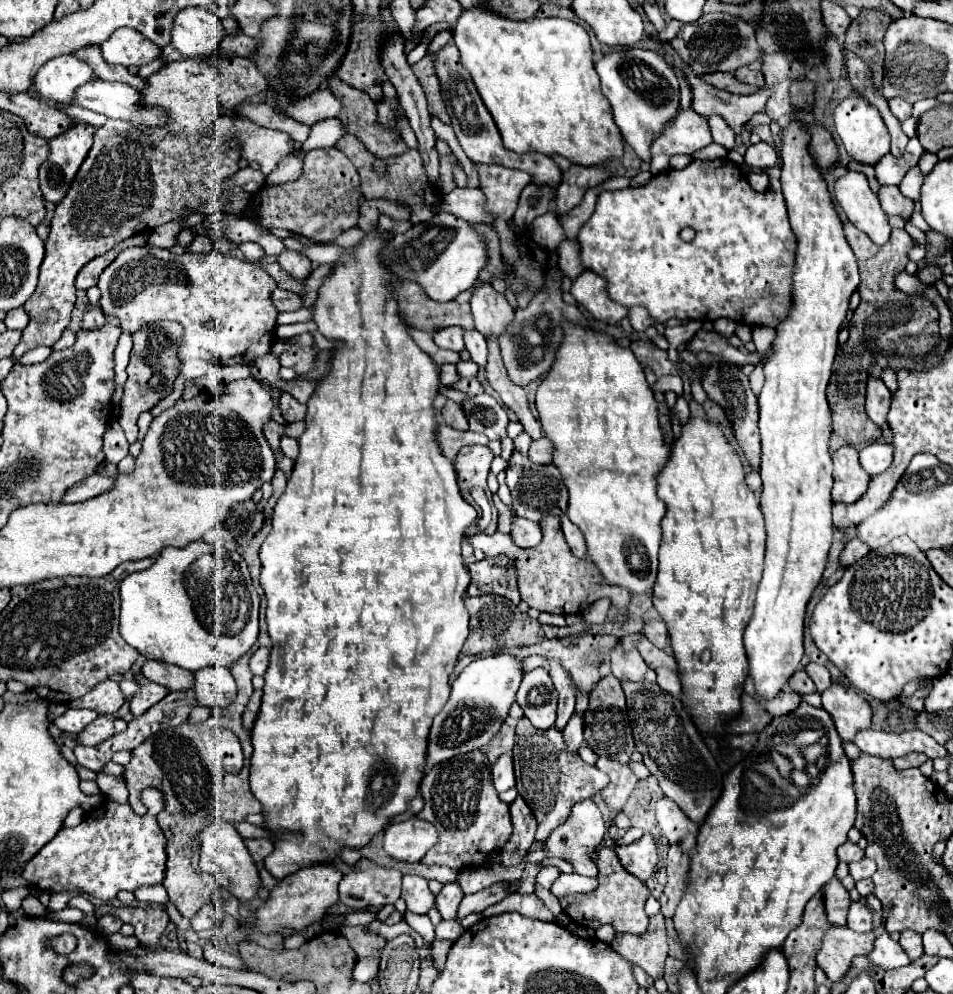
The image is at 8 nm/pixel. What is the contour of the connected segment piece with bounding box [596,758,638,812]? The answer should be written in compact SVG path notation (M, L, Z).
M598 758L596 766L610 776L610 784L600 792L602 802L610 810L620 812L624 808L630 792L634 790L638 778L626 764L618 764L616 760L610 760L610 758Z

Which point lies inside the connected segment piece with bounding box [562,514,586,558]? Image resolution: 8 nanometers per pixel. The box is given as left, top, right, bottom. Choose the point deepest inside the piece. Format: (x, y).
(574, 537)

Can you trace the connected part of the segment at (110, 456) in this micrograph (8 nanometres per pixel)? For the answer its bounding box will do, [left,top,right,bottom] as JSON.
[104,420,128,464]

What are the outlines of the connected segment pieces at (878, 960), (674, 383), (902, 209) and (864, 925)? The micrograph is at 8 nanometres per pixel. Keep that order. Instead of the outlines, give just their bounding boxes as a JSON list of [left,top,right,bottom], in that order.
[[868,930,910,970],[652,376,682,396],[880,186,914,220],[848,902,874,932]]

